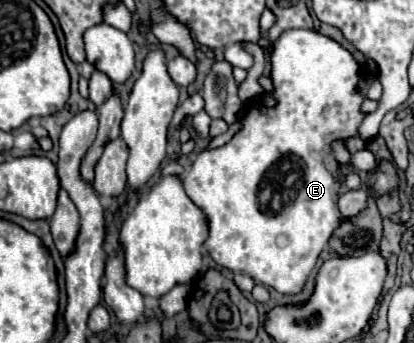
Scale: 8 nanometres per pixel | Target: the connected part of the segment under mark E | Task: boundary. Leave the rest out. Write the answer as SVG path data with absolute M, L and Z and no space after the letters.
M315 30L283 32L275 42L271 66L277 106L267 108L257 102L249 104L249 112L243 118L243 130L225 146L203 150L183 178L183 188L207 220L209 236L205 248L219 266L225 266L231 272L249 274L255 282L261 282L279 294L299 294L333 230L343 222L337 208L343 174L331 152L331 140L357 136L357 126L363 120L363 114L359 112L363 96L355 92L359 64L343 46Z

